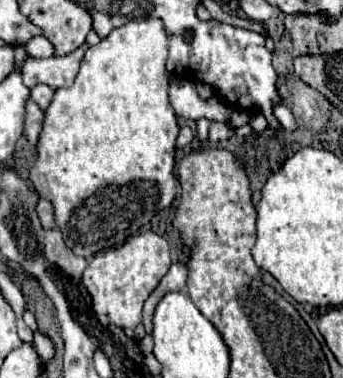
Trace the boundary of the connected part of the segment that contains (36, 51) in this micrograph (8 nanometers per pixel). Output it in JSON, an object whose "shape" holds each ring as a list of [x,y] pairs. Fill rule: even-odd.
{"shape":[[[32,37],[28,43],[22,45],[26,49],[26,55],[30,55],[32,59],[40,59],[40,57],[52,57],[54,55],[54,47],[46,37]]]}

